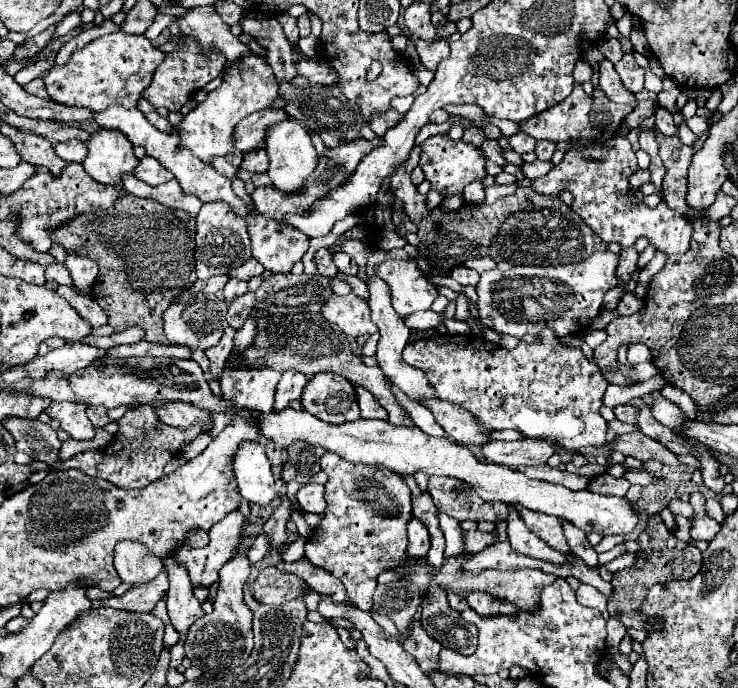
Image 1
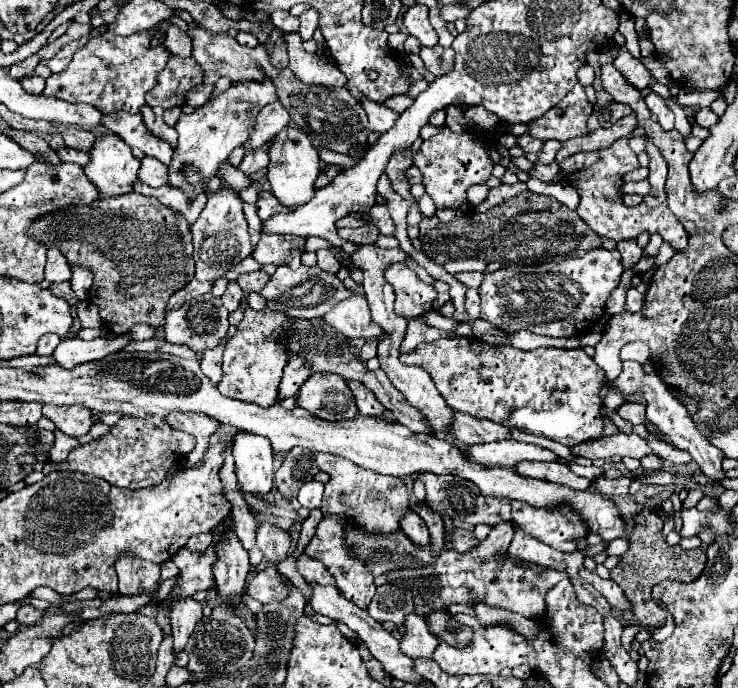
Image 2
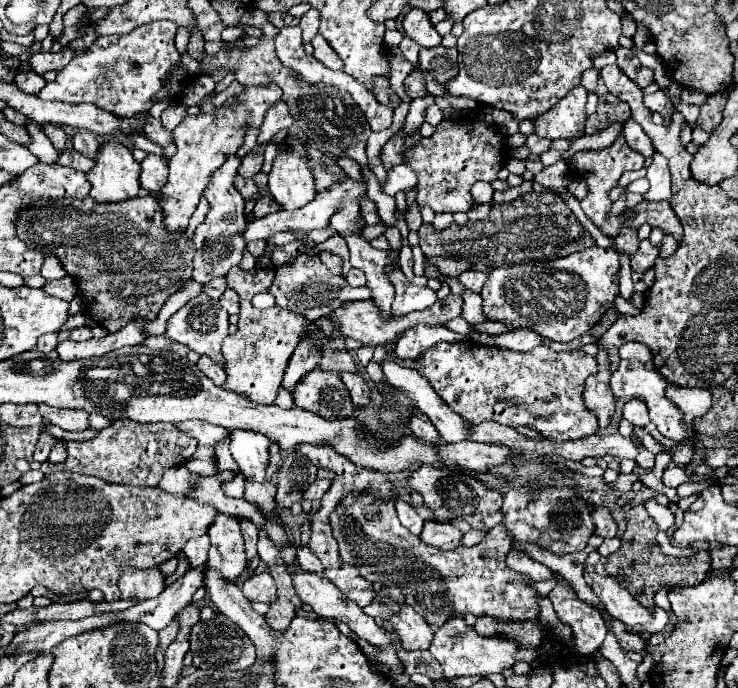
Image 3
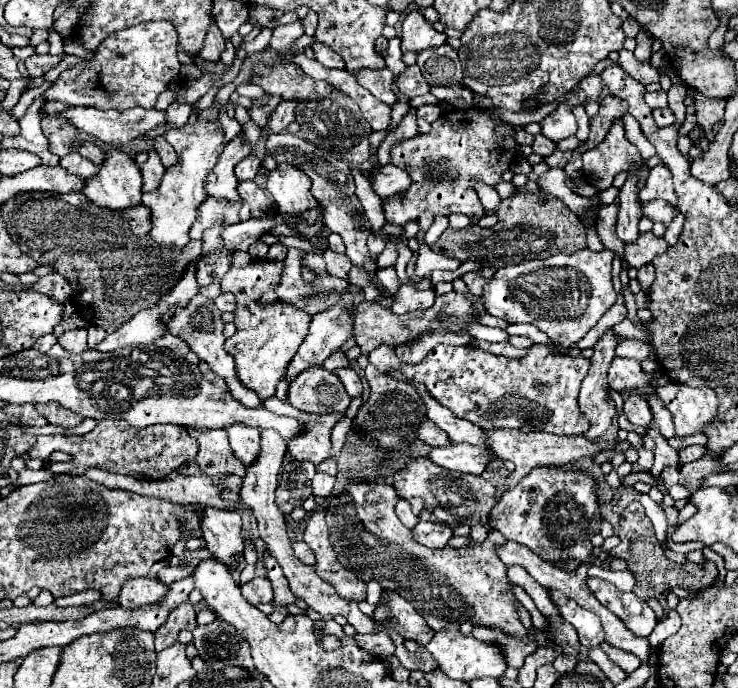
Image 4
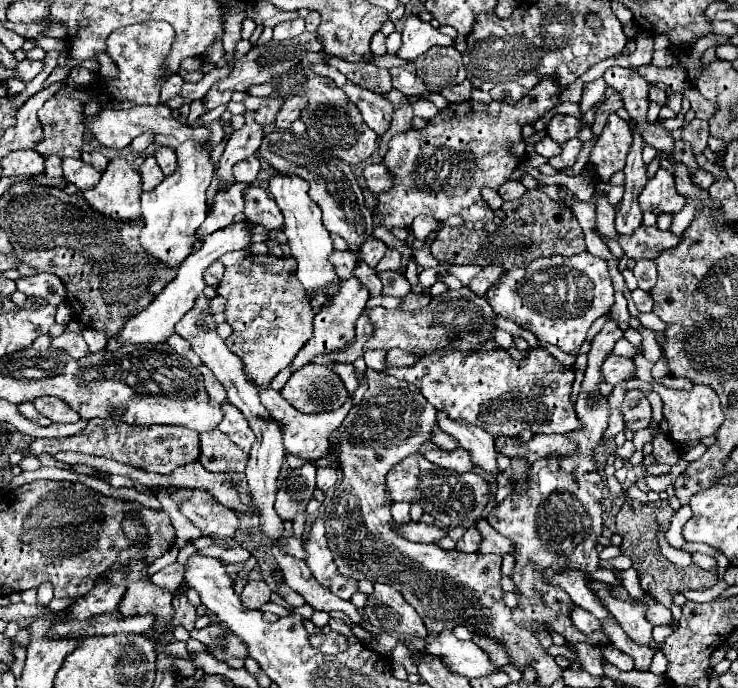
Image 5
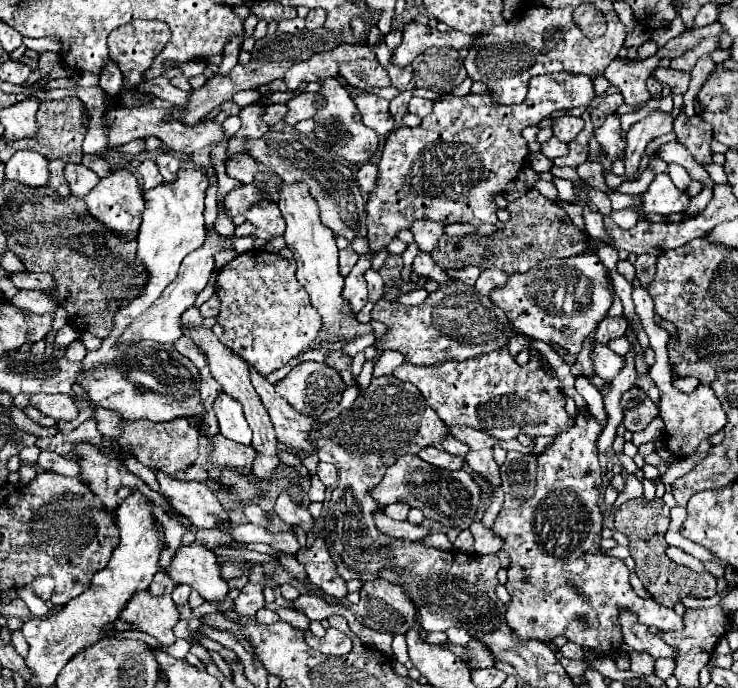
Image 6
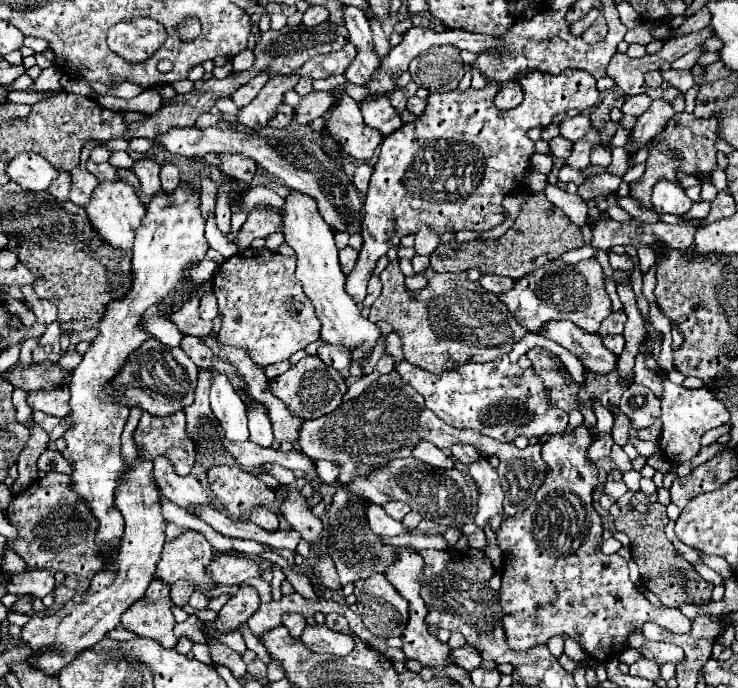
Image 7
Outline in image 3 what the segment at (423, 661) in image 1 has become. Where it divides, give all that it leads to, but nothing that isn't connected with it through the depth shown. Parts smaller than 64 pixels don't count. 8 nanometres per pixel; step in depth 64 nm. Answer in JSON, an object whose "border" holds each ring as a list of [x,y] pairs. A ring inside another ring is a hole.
{"border":[[[402,606],[400,614],[390,616],[388,622],[394,624],[404,650],[412,652],[412,650],[428,650],[430,648],[434,632],[432,632],[430,624],[418,612],[414,612],[410,606]]]}

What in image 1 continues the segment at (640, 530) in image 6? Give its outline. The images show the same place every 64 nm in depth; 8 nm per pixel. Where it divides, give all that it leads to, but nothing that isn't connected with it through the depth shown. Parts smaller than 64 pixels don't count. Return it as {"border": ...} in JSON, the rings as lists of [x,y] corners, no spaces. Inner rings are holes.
{"border":[[[654,516],[648,524],[648,528],[640,534],[638,538],[642,552],[638,554],[636,566],[626,568],[622,572],[616,572],[612,578],[612,586],[614,586],[614,594],[608,600],[608,612],[610,616],[618,618],[620,622],[624,622],[628,628],[640,628],[644,630],[642,622],[634,622],[634,612],[640,608],[642,598],[646,596],[648,588],[660,582],[668,582],[668,580],[688,580],[692,578],[700,566],[702,566],[702,552],[688,544],[688,542],[680,542],[662,522],[660,516]]]}

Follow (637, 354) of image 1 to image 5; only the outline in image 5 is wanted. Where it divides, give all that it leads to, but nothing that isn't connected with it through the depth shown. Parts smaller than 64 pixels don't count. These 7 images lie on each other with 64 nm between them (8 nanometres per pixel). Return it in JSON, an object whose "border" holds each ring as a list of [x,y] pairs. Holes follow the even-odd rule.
{"border":[[[620,338],[620,340],[616,342],[616,348],[614,348],[614,354],[618,354],[618,356],[628,356],[628,358],[634,358],[638,352],[640,352],[640,348],[634,346],[634,344],[630,344],[626,338]]]}

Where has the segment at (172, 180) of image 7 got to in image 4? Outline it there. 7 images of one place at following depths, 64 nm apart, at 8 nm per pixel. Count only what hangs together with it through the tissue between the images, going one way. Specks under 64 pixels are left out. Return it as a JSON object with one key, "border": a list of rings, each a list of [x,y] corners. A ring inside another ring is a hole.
{"border":[[[163,135],[156,137],[154,140],[154,150],[158,152],[158,156],[160,156],[160,160],[162,160],[162,164],[168,168],[168,166],[172,166],[172,164],[176,164],[176,152],[174,152],[174,148],[166,142]]]}

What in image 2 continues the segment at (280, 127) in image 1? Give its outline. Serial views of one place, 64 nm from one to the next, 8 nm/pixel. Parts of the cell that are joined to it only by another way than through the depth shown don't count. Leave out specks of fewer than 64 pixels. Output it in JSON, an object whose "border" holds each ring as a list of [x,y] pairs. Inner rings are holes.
{"border":[[[286,126],[282,128],[270,142],[268,148],[270,154],[270,166],[266,172],[266,178],[272,186],[274,196],[286,204],[286,208],[296,208],[300,204],[306,204],[314,196],[314,180],[320,172],[320,158],[316,148],[312,146],[306,132],[302,132],[298,126]]]}

